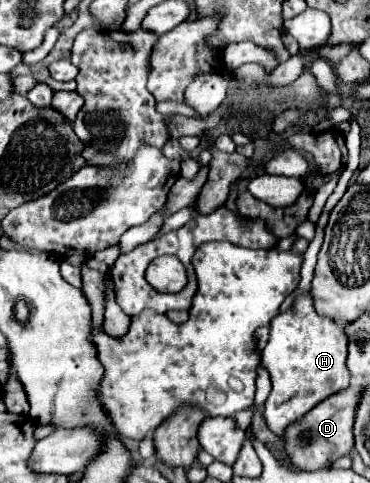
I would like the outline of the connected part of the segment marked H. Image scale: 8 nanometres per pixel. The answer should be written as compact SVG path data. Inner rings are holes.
M309 292L299 294L287 312L279 312L271 320L271 336L261 352L261 364L271 376L273 390L265 400L263 416L269 430L283 436L285 428L307 414L321 400L349 388L347 360L347 334L333 318L319 316L313 308Z

